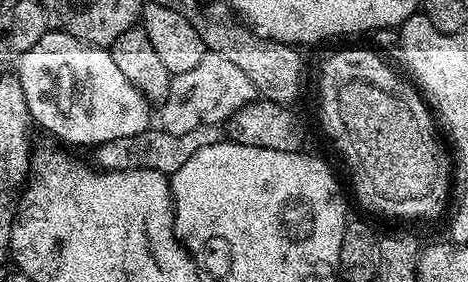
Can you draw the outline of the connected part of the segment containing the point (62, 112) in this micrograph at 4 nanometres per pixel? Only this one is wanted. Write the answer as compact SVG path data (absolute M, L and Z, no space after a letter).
M48 30L45 37L41 37L41 41L37 41L37 45L33 45L33 49L22 52L18 56L19 68L17 74L21 81L21 89L25 93L25 101L27 102L27 113L32 120L35 119L48 131L51 135L56 135L59 139L64 139L72 148L75 147L91 147L90 149L98 148L100 145L109 141L117 141L117 137L133 137L137 133L148 130L150 119L153 119L153 111L149 106L147 99L141 93L137 93L137 89L133 89L133 85L129 85L129 81L121 73L121 69L117 69L117 65L113 61L110 50L101 47L91 47L88 43L77 41L73 37L69 37L60 31Z

